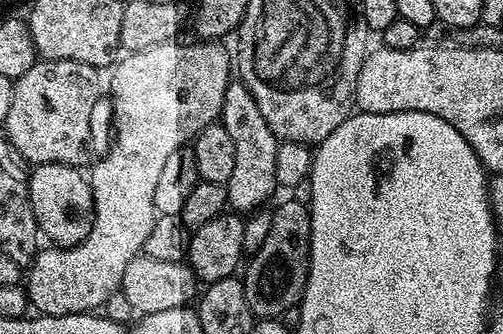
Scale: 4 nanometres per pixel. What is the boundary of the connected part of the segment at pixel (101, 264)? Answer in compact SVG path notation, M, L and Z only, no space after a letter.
M172 41L170 43L162 43L161 45L149 45L145 49L134 53L124 54L110 68L111 71L111 111L115 114L115 140L111 143L111 152L96 165L92 171L89 171L91 180L91 193L93 195L93 214L91 215L91 228L85 237L85 241L81 241L72 247L57 247L47 245L47 248L40 250L36 254L35 260L32 261L30 267L27 268L25 276L25 290L27 293L27 302L39 315L82 315L84 313L94 312L96 309L102 308L106 299L113 294L114 291L120 290L122 285L122 273L129 265L129 261L133 261L141 255L143 246L145 245L145 237L149 237L149 229L153 229L157 212L153 205L153 189L157 186L157 176L161 173L161 165L165 165L165 160L171 156L175 150L188 146L199 134L201 129L208 127L210 123L219 119L219 114L223 108L225 99L225 89L227 84L233 77L233 59L227 56L227 51L219 41L194 41L195 43L183 43L184 41Z

